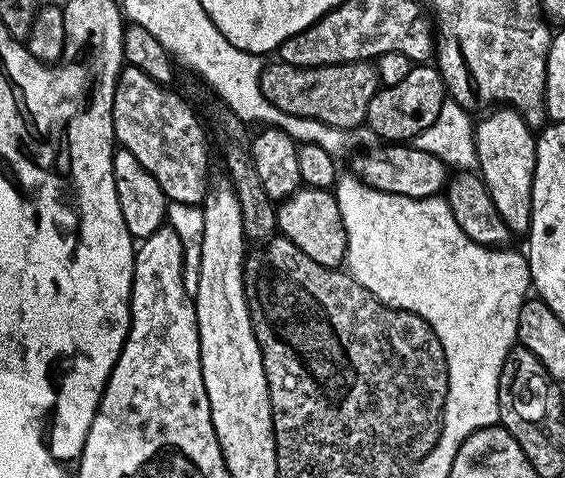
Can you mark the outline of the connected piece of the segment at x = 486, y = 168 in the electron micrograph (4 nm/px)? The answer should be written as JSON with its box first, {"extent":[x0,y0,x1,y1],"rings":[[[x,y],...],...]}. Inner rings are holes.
{"extent":[473,108,537,235],"rings":[[[493,108],[481,116],[481,119],[476,119],[473,127],[480,176],[485,181],[487,192],[491,192],[491,201],[494,202],[499,216],[503,216],[503,224],[507,224],[510,235],[528,235],[537,138],[517,110]]]}

